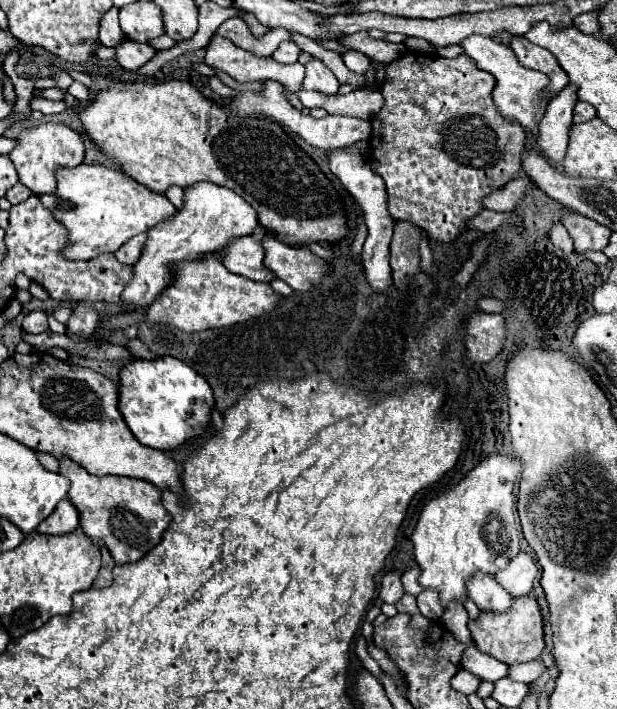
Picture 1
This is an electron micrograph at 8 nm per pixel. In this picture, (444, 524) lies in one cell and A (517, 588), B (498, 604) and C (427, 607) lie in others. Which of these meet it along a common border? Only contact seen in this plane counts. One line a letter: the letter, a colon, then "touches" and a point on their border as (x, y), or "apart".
A: touches (507, 563)
B: touches (473, 576)
C: touches (437, 596)

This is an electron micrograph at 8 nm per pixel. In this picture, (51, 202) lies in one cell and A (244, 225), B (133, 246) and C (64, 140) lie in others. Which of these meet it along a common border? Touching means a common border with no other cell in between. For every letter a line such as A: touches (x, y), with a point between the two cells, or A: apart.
A: touches (161, 220)
B: touches (128, 240)
C: touches (56, 178)

